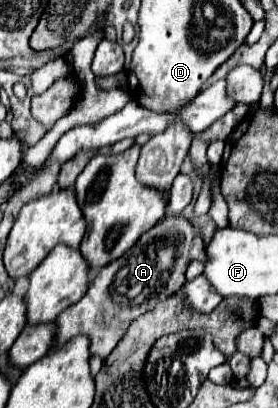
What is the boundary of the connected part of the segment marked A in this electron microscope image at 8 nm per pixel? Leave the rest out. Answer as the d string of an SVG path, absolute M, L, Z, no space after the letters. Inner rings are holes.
M167 214L151 230L147 230L131 250L127 250L115 262L103 266L91 282L87 294L77 304L59 314L59 318L55 320L55 348L67 344L77 334L87 334L91 338L91 354L107 358L135 318L155 308L155 304L163 298L173 296L179 286L187 282L185 270L191 260L207 262L201 232L195 228L193 234L193 224L187 218Z

